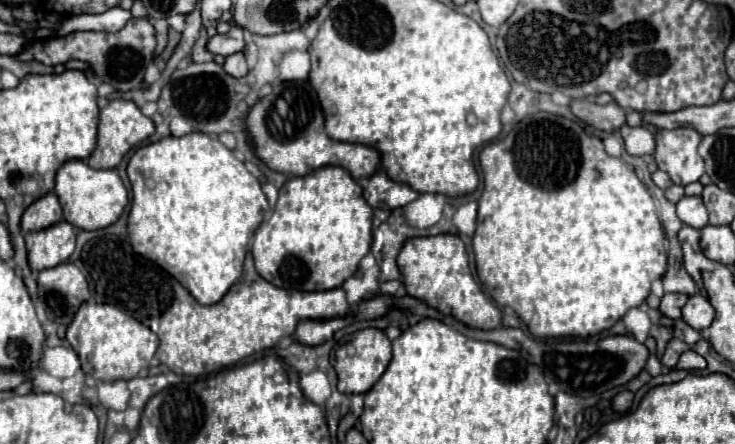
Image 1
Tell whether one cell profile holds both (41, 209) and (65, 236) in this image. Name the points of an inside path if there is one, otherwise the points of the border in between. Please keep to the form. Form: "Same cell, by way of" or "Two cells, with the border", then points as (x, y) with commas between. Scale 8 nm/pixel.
Two cells, with the border (24, 234), (52, 227), (54, 224), (59, 224), (63, 219)

